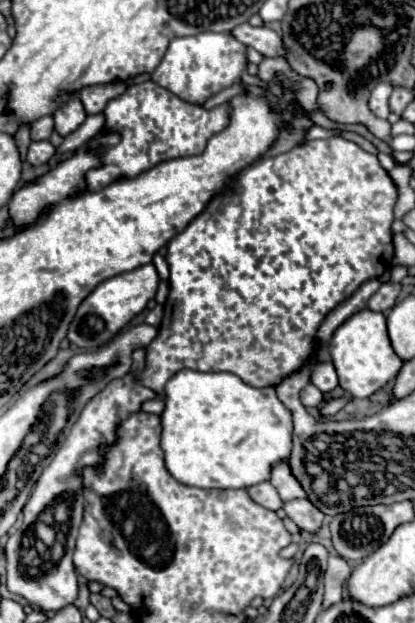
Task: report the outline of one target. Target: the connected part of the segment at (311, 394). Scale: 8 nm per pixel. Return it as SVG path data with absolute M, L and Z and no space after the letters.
M308 384L302 388L300 392L300 402L306 406L306 408L316 408L320 402L322 402L322 392L314 386L314 384Z

